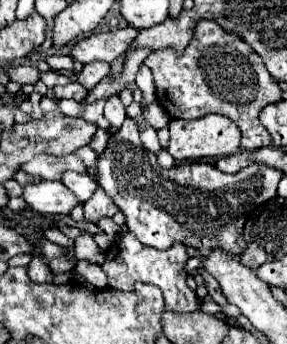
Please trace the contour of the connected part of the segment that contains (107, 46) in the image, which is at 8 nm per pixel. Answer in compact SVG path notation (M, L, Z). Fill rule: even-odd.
M131 26L109 30L109 32L99 32L91 34L89 38L83 38L75 44L71 58L79 60L81 64L89 64L93 60L103 60L103 62L113 62L121 54L125 54L135 40L139 32Z

